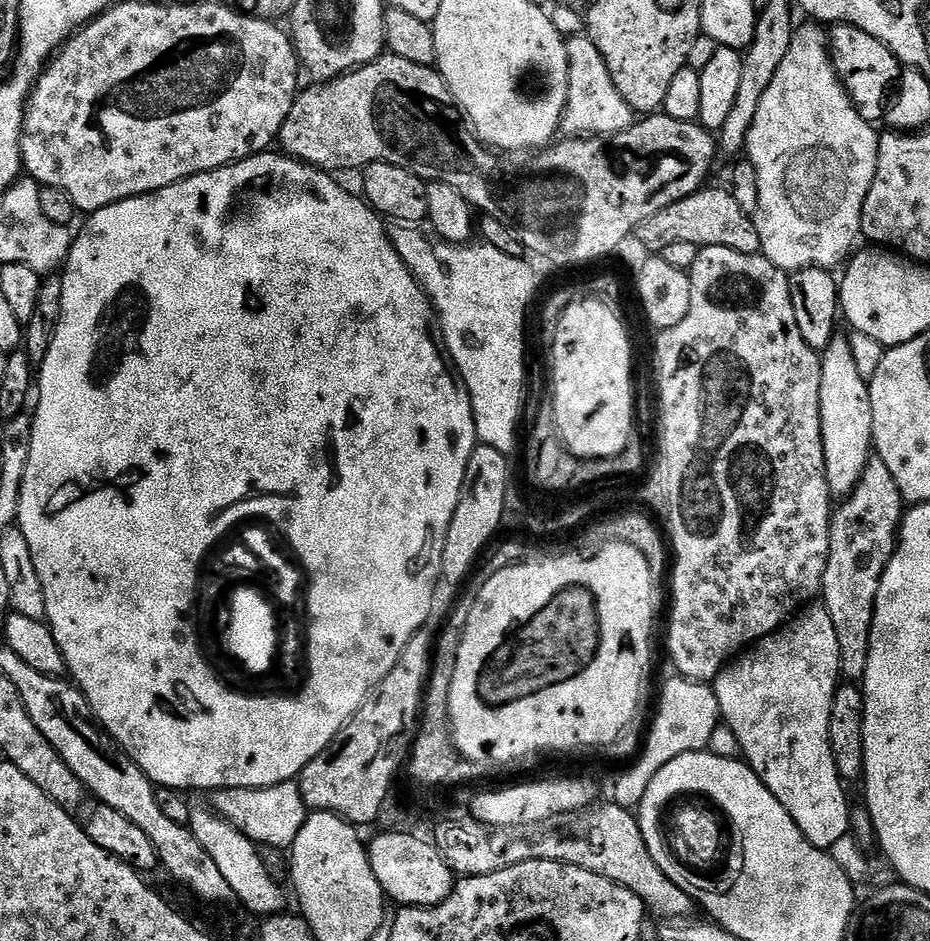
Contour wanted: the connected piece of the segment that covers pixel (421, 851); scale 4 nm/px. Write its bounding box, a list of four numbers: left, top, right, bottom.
[367,831,454,908]

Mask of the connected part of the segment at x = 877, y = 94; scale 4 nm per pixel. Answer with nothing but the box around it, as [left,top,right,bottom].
[830,24,902,122]

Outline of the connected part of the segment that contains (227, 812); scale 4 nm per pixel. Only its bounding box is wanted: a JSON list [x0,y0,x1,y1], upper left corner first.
[212,781,308,849]

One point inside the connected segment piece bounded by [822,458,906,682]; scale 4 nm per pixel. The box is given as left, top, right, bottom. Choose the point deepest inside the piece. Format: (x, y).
(863, 536)

